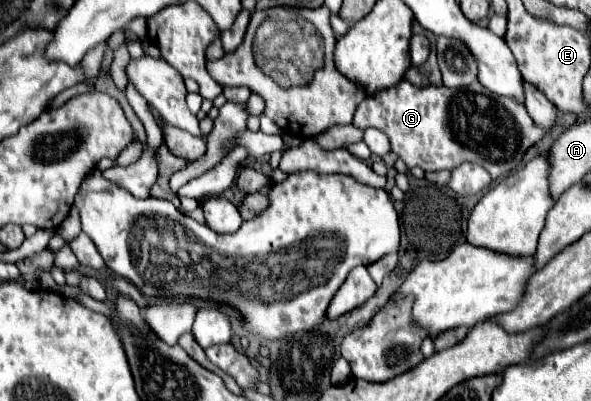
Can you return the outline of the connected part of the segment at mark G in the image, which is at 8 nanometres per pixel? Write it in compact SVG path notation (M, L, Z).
M409 81L363 99L355 111L353 125L357 129L375 127L389 137L391 151L397 153L409 169L421 167L425 171L455 169L463 161L483 165L493 179L513 171L525 151L535 145L545 131L531 123L529 113L513 99L505 99L487 91L481 83L469 87L415 87Z

